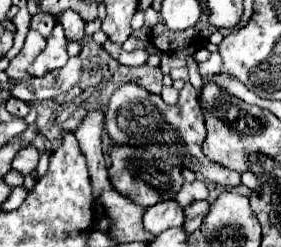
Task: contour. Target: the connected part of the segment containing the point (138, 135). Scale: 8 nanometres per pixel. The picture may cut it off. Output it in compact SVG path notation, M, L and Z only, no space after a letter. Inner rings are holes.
M126 82L118 86L108 102L106 110L106 130L112 140L112 144L130 144L136 148L152 150L154 156L160 158L166 164L172 166L184 166L192 170L198 178L204 178L206 182L214 182L220 186L238 186L240 174L232 172L228 168L222 168L220 164L208 160L202 152L204 136L206 136L206 124L204 114L198 102L198 92L190 82L184 84L180 90L180 98L176 106L168 106L158 94L148 92L146 88L138 86L136 82Z

